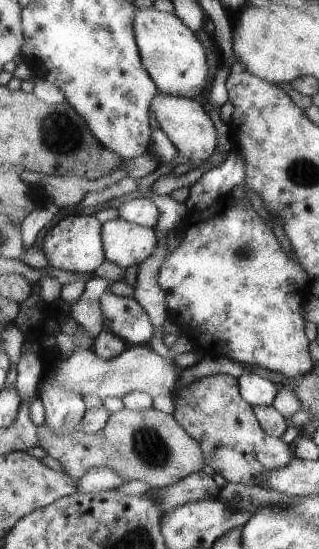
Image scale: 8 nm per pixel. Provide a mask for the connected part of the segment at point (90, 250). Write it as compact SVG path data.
M83 213L68 216L48 230L42 249L53 267L74 273L96 273L97 269L107 260L102 226L103 223L93 213L89 216L85 216Z

